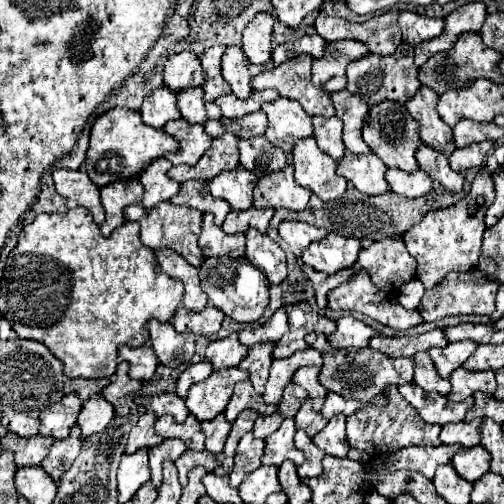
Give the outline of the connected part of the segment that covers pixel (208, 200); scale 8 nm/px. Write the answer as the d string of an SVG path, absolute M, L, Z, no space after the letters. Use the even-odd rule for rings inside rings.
M188 180L180 184L180 192L170 202L180 206L192 206L200 212L212 212L216 218L216 226L222 226L226 214L230 212L230 206L226 204L226 200L214 198L208 192L208 182L202 182L202 180Z

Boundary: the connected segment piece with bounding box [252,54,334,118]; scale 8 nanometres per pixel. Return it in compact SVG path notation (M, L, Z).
M300 54L296 58L286 60L284 64L276 66L272 72L262 72L252 80L254 90L274 88L280 96L296 100L310 116L334 116L334 106L330 102L328 92L320 92L314 88L310 80L310 66L312 56Z

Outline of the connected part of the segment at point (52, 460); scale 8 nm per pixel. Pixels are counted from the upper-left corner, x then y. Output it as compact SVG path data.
M76 424L70 430L70 436L64 440L54 440L50 454L42 460L42 468L54 478L58 480L76 460L78 452L82 448L82 436L80 436L80 426Z

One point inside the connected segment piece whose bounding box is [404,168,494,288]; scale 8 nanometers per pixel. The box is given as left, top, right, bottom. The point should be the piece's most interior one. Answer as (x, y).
(449, 239)

